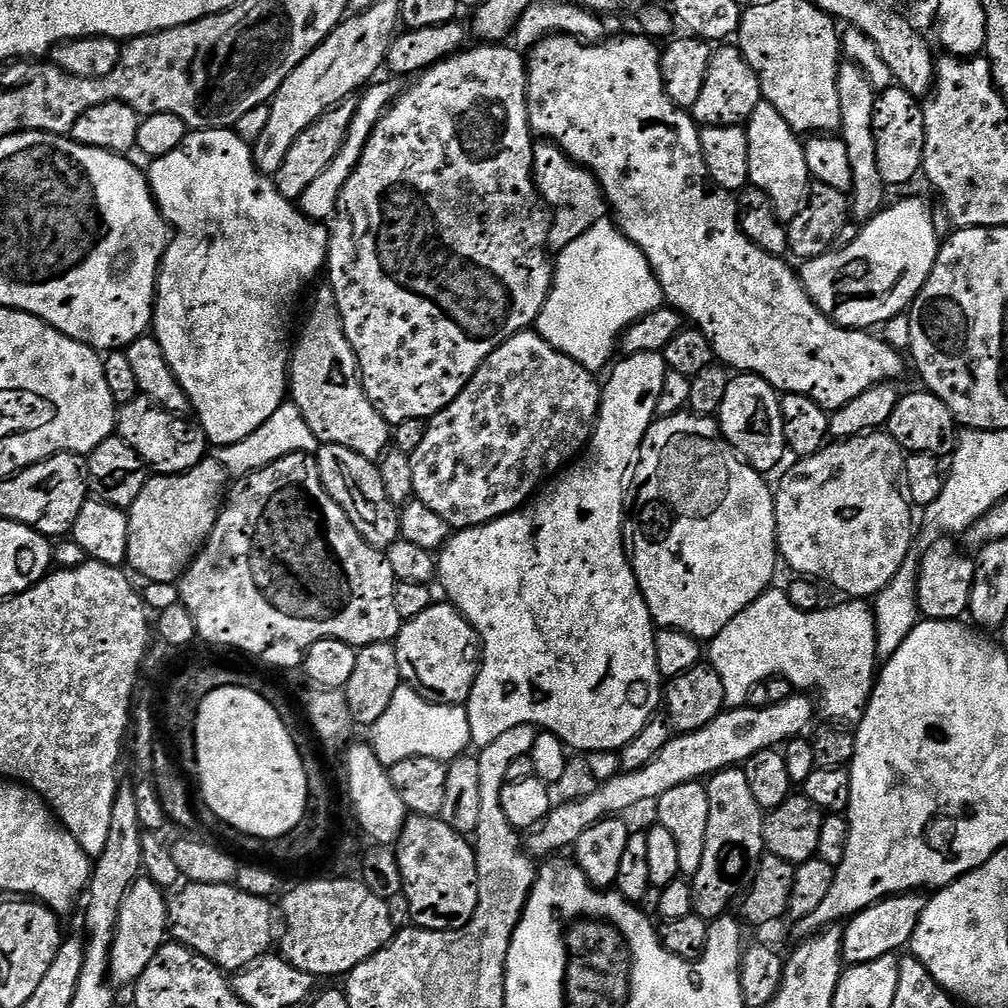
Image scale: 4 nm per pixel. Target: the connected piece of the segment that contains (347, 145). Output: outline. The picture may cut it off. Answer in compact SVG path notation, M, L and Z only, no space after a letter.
M396 78L387 79L373 82L363 89L362 95L357 101L356 113L350 124L350 130L346 134L346 142L342 144L342 150L338 150L334 162L330 162L330 166L326 166L326 170L322 170L322 175L311 184L306 190L306 194L300 196L298 201L300 211L313 221L328 222L335 217L338 198L342 194L350 174L354 174L354 170L366 150L366 142L370 138L374 126L378 126L378 122L385 116L388 109L395 104L397 96L400 95L402 91L401 81Z

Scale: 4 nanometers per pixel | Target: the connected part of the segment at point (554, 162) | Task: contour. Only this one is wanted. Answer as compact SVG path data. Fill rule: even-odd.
M537 139L533 143L532 153L532 176L536 180L536 191L550 213L548 247L553 253L558 254L563 248L570 246L570 242L582 238L595 224L601 223L607 217L604 215L609 215L610 209L593 172L589 172L580 164L575 164L552 141Z

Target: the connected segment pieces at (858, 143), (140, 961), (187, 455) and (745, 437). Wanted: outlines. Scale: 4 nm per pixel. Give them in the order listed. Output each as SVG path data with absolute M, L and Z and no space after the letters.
M841 63L838 74L838 102L842 106L842 122L838 135L846 142L846 151L850 153L850 168L854 170L850 212L860 222L874 219L886 204L884 200L886 185L882 182L882 174L878 174L878 150L874 146L874 130L872 129L877 95L877 88L868 81L868 75L857 64Z
M141 876L131 885L119 908L115 940L109 952L109 975L115 983L135 983L166 942L169 927L168 905L165 891L148 877Z
M143 394L119 409L118 434L126 443L134 446L134 450L138 450L153 473L162 476L177 476L179 472L188 472L202 463L210 452L210 441L199 423L168 412Z
M736 374L728 381L725 398L718 411L718 423L728 443L761 474L775 473L786 460L780 398L781 393L760 376Z

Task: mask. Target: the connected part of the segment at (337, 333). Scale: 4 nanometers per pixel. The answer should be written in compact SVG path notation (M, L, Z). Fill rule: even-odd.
M331 287L324 289L316 296L316 305L308 316L308 325L300 336L300 341L295 341L290 352L290 400L302 410L306 418L306 426L314 430L321 445L337 444L346 446L346 450L354 450L362 454L362 458L373 462L379 461L390 448L390 425L388 421L378 414L378 410L368 400L364 393L364 385L360 382L360 367L356 365L356 355L344 333L340 321L340 311L336 309L336 296Z

